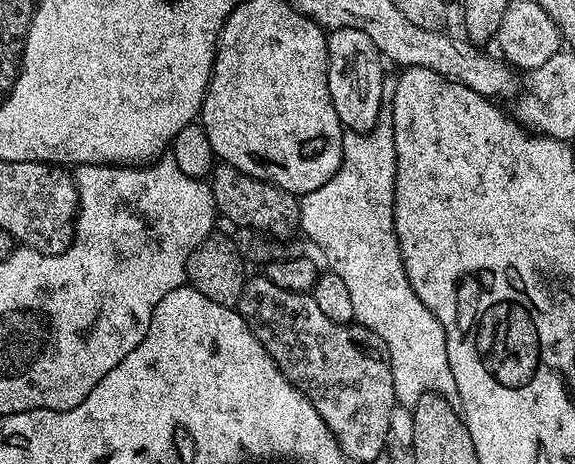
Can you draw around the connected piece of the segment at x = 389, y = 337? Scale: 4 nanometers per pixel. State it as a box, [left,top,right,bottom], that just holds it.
[298,75,460,407]

